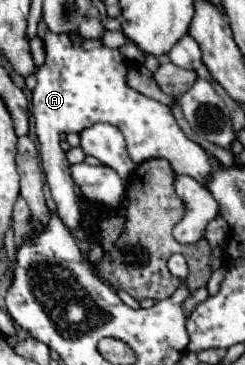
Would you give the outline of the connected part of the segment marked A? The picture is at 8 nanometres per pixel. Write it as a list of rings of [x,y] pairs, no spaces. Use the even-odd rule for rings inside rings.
[[[50,31],[44,37],[44,49],[46,49],[46,61],[42,67],[36,69],[36,77],[38,77],[38,85],[32,91],[32,103],[34,103],[34,119],[36,119],[36,135],[40,141],[40,157],[42,157],[42,167],[46,173],[46,181],[50,185],[50,193],[52,199],[56,201],[58,207],[58,215],[62,219],[62,223],[68,229],[78,229],[80,227],[80,209],[78,209],[78,199],[76,199],[76,191],[74,191],[74,181],[70,179],[70,171],[68,171],[68,159],[64,155],[64,151],[60,149],[60,135],[62,133],[80,133],[84,127],[92,125],[92,123],[112,123],[116,125],[124,135],[126,135],[126,143],[128,143],[128,153],[130,159],[134,163],[144,163],[148,159],[168,159],[170,165],[174,167],[174,171],[178,175],[190,175],[192,179],[196,179],[198,183],[208,183],[208,179],[220,169],[220,161],[216,157],[212,157],[208,151],[204,151],[198,143],[190,141],[182,129],[178,127],[170,107],[148,99],[146,95],[130,89],[126,85],[126,71],[128,71],[128,61],[118,53],[118,49],[106,49],[100,45],[100,41],[84,41],[82,47],[74,47],[68,39],[68,35],[50,35]]]

